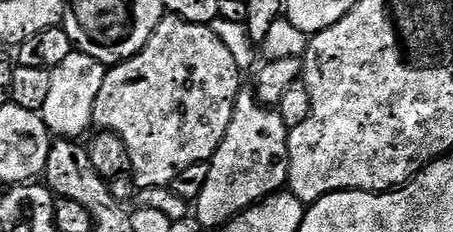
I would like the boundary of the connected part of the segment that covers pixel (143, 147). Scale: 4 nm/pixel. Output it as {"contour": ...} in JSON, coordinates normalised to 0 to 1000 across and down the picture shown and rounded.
{"contour":[[[366,69],[340,121],[340,155],[287,259],[263,267],[232,315],[216,431],[208,440],[203,543],[221,569],[263,582],[278,621],[294,720],[318,733],[320,806],[377,806],[393,741],[411,741],[419,707],[459,698],[472,672],[481,621],[508,552],[517,448],[528,414],[534,306],[517,276],[517,241],[499,211],[499,190],[481,172],[466,108],[448,112],[413,95],[386,69]]]}

